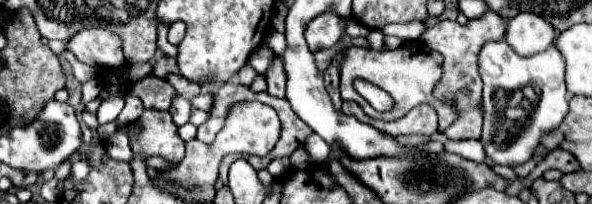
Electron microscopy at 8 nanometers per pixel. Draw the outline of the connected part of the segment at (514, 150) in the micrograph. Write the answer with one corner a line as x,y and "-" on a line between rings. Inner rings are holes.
487,42
479,52
479,74
483,80
483,106
485,106
485,122
481,142
487,156
493,158
495,164
525,164
533,158
535,148
539,146
539,138
547,132
553,132
567,114
569,92
565,86
565,60
555,46
533,54
531,58
519,56
505,42
-
525,86
535,86
537,102
531,110
523,110
521,104
511,108
509,102
517,90

